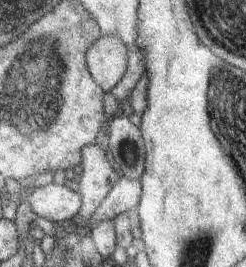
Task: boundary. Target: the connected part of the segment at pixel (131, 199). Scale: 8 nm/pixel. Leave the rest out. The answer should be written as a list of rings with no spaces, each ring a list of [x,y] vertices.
[[[121,177],[109,192],[102,206],[93,213],[91,223],[101,224],[107,219],[115,219],[118,215],[132,210],[138,210],[142,195],[142,181]]]

